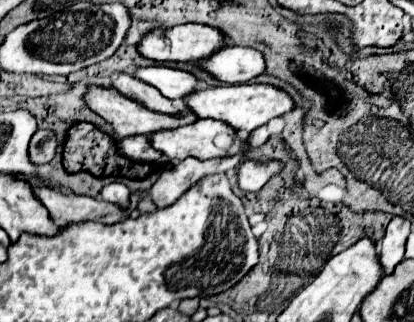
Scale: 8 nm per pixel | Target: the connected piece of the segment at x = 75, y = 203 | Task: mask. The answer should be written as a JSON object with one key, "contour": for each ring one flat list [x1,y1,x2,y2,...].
{"contour":[[17,175,17,177,27,179,35,187,35,195,49,209,51,219,55,219,55,225,59,227,63,227,63,223,79,223,85,219,93,219,101,223,117,223,119,219,123,221,131,215,133,209,137,209,141,197,149,193,149,191,133,191,129,197,129,207,123,209,103,199,73,197,73,195,63,195,61,191,53,191,51,187,37,187,37,179,29,175]]}

